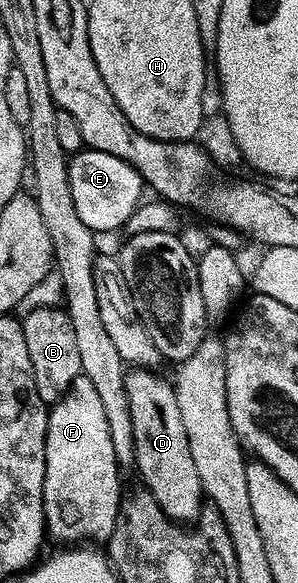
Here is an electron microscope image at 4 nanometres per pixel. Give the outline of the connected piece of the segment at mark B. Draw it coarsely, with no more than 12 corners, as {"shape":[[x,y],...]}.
{"shape":[[60,305],[20,324],[35,388],[58,402],[82,377],[75,328]]}

